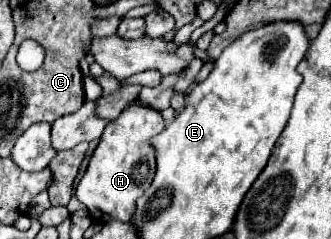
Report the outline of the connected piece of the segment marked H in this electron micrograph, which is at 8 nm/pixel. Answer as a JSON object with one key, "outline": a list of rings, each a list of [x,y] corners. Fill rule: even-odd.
{"outline":[[[140,100],[124,108],[120,118],[108,122],[96,150],[90,156],[88,168],[76,186],[76,198],[88,208],[94,222],[128,222],[132,218],[136,210],[136,200],[152,184],[156,172],[156,150],[150,140],[164,128],[166,120],[162,118],[160,110],[144,106]]]}

